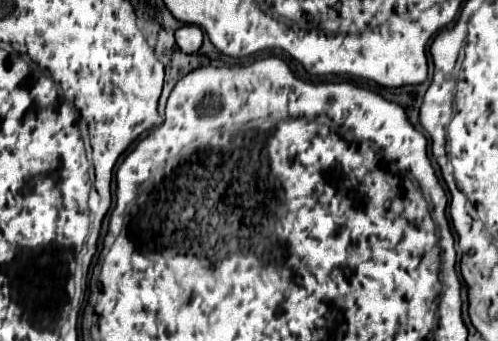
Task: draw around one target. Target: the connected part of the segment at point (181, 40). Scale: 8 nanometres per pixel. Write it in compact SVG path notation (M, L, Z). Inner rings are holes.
M184 25L176 31L176 45L182 53L196 53L202 45L202 31L196 25Z

